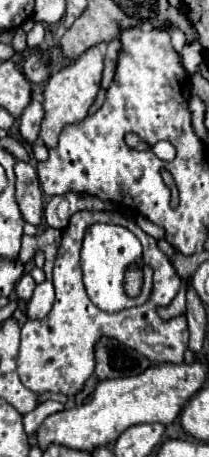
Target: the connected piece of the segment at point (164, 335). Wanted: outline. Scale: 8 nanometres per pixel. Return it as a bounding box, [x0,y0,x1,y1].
[17,210,189,398]

